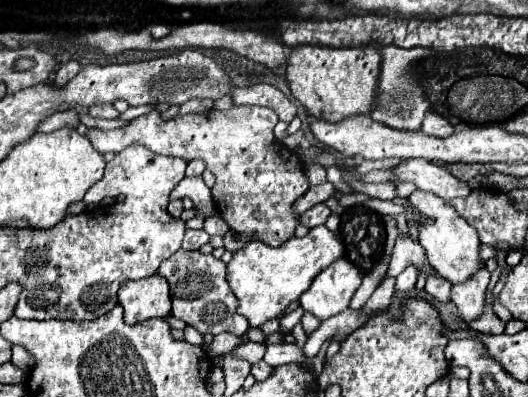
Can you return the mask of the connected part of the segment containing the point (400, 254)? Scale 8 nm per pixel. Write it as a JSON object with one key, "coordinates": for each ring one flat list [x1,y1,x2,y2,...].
{"coordinates":[[398,237,394,253,392,253,390,267,388,267,388,275,390,277,398,277,410,263,414,263,420,271,426,271,428,275,434,273,434,269,428,265,428,259,426,259,426,253,424,253,422,245,414,243,412,239]]}

